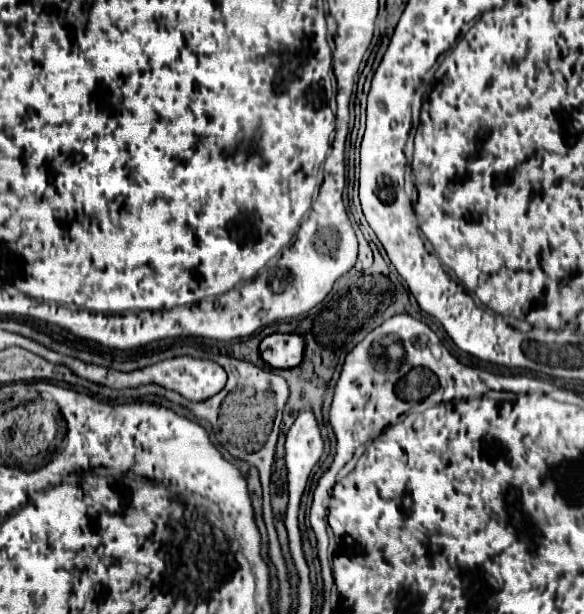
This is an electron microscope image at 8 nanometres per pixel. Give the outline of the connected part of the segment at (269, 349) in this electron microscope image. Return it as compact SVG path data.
M269 334L261 340L259 354L271 368L295 368L303 358L303 338L297 334Z

